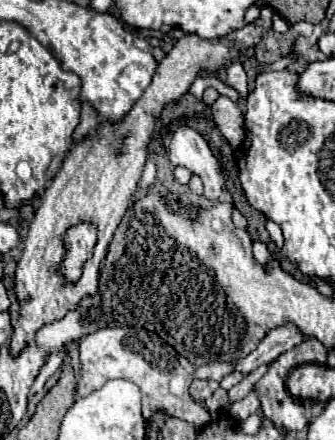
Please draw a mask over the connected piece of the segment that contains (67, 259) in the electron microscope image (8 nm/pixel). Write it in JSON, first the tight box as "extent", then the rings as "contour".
{"extent":[57,222,97,284],"contour":[[[83,222],[83,224],[75,224],[75,226],[67,228],[67,232],[63,234],[65,254],[57,268],[57,272],[59,272],[59,276],[63,276],[65,284],[79,282],[79,278],[83,274],[83,266],[93,256],[95,242],[97,242],[95,224]]]}

